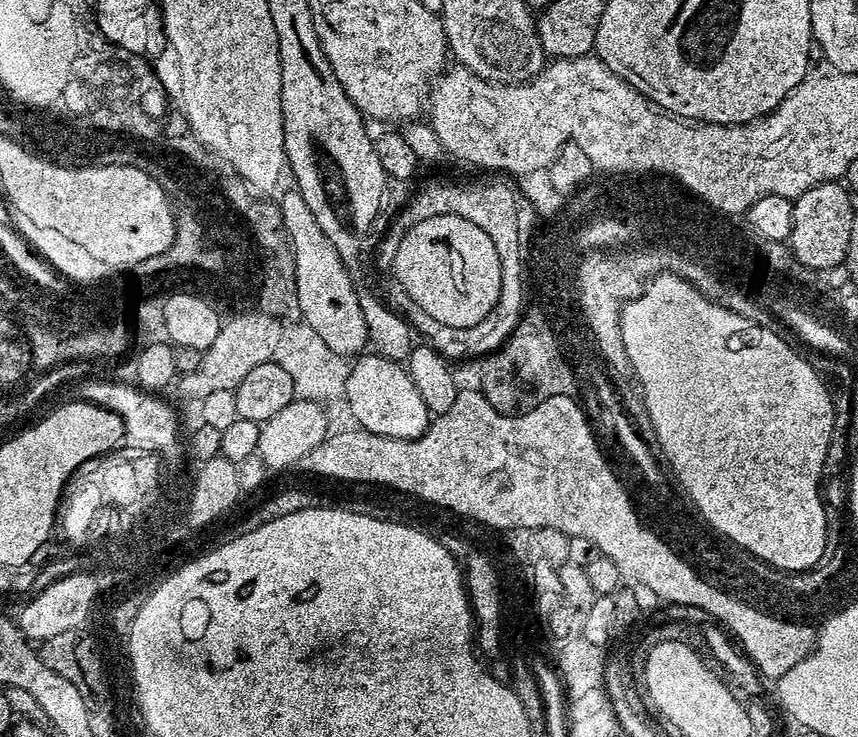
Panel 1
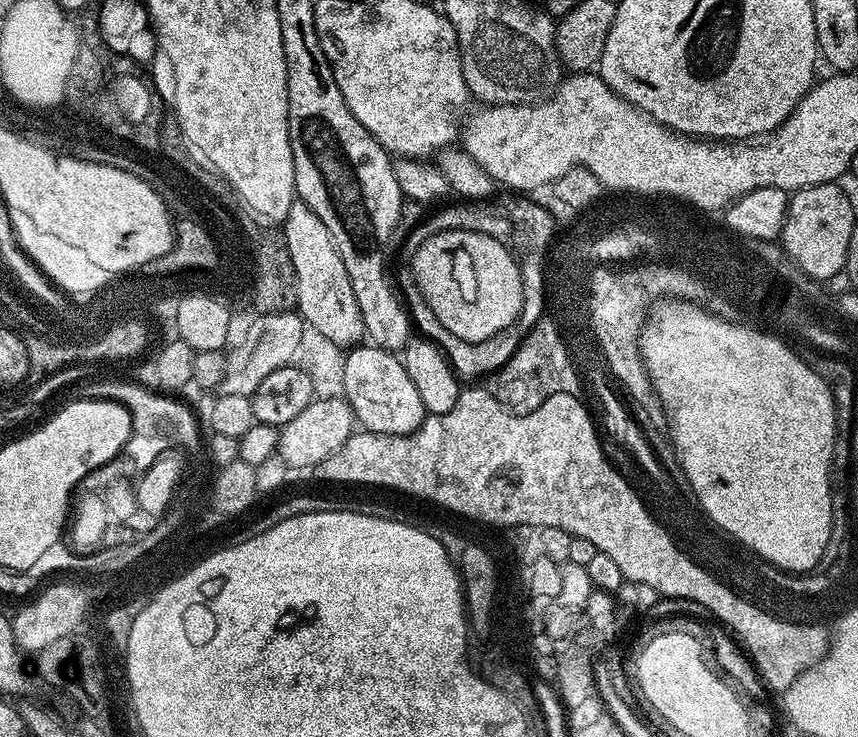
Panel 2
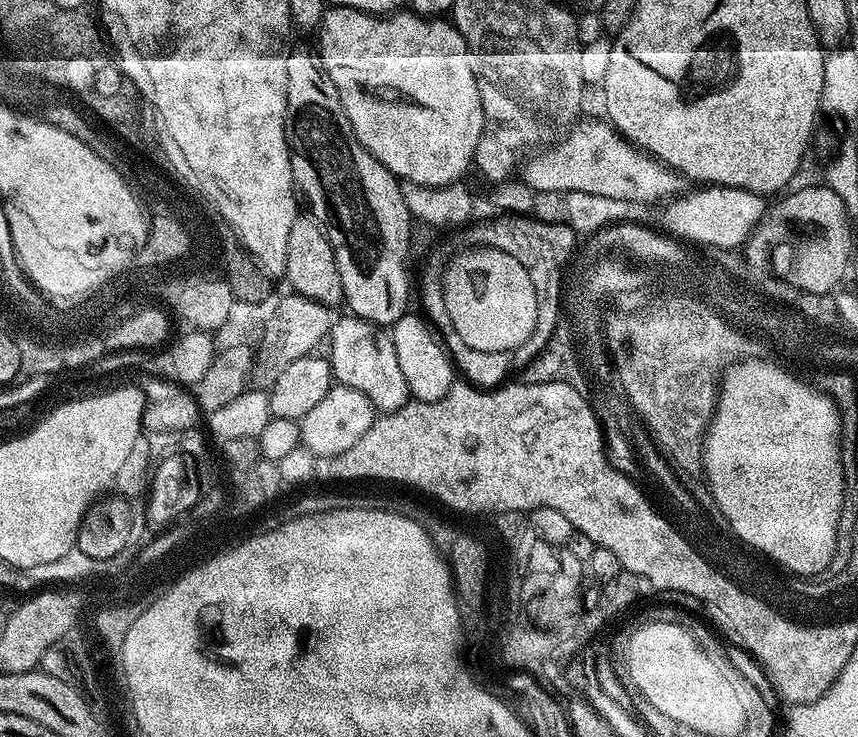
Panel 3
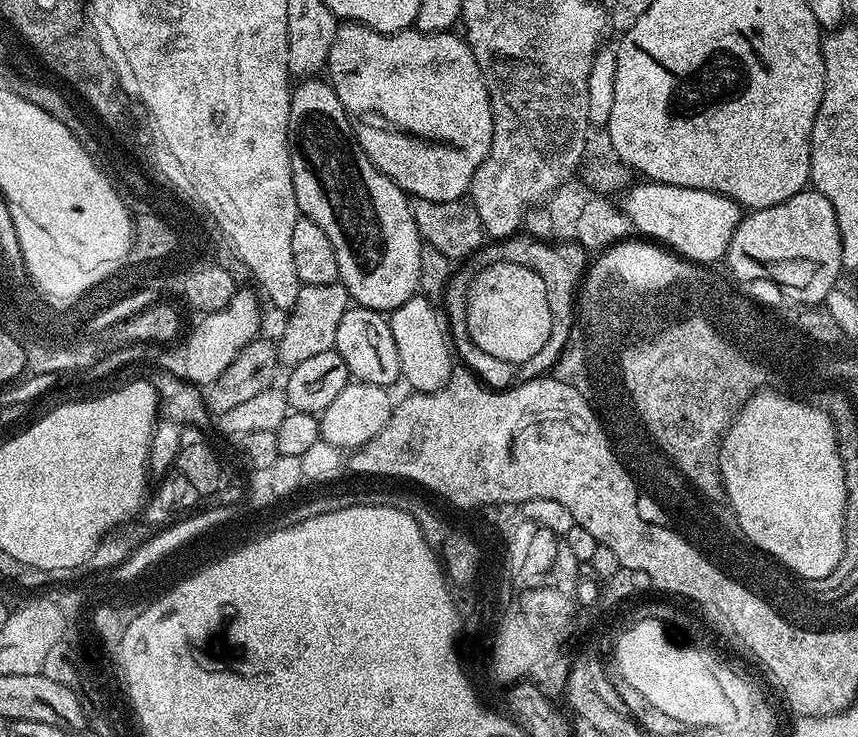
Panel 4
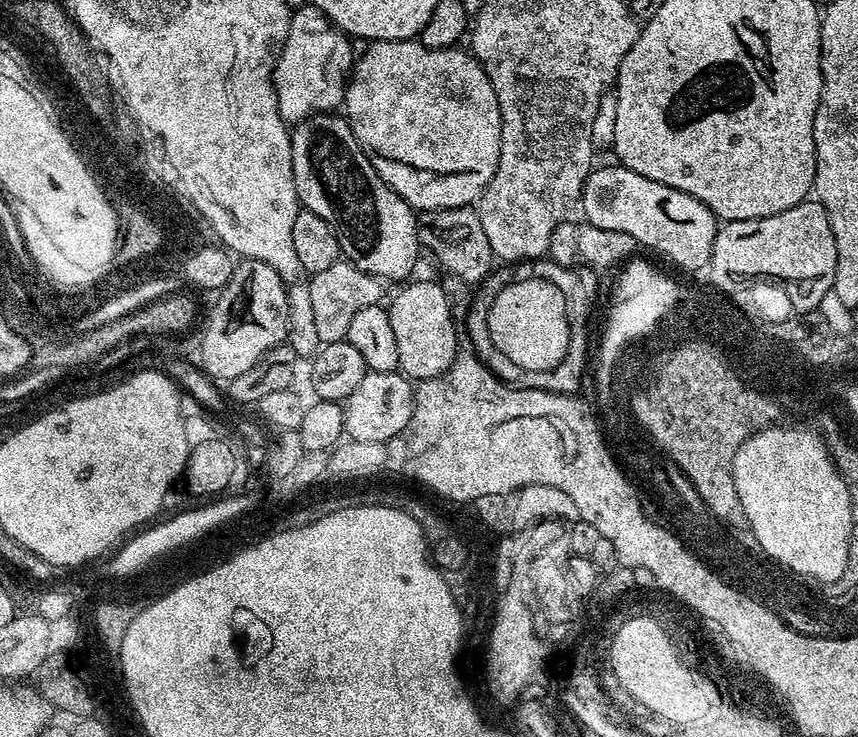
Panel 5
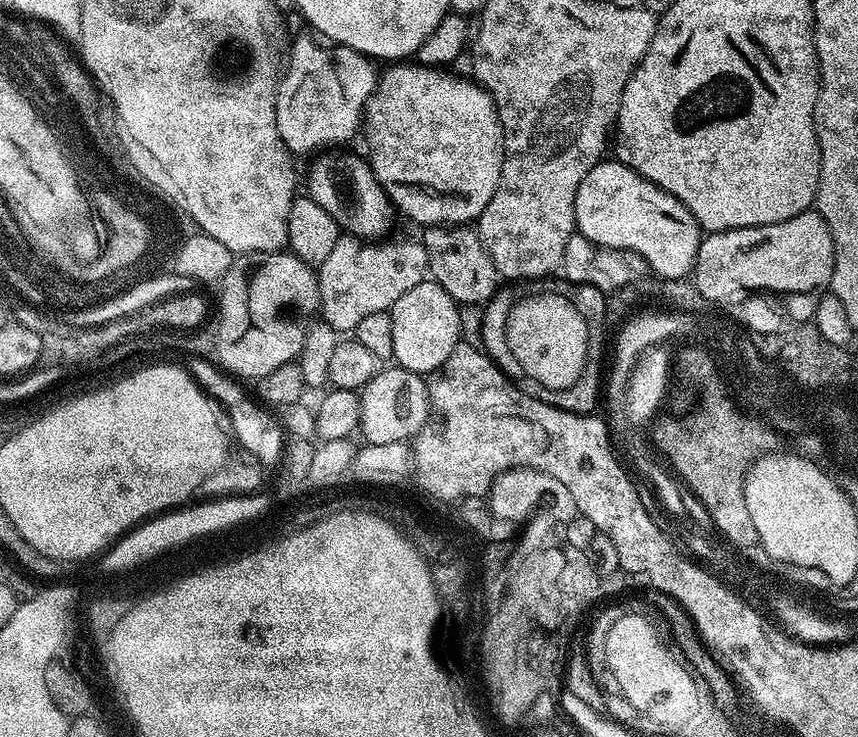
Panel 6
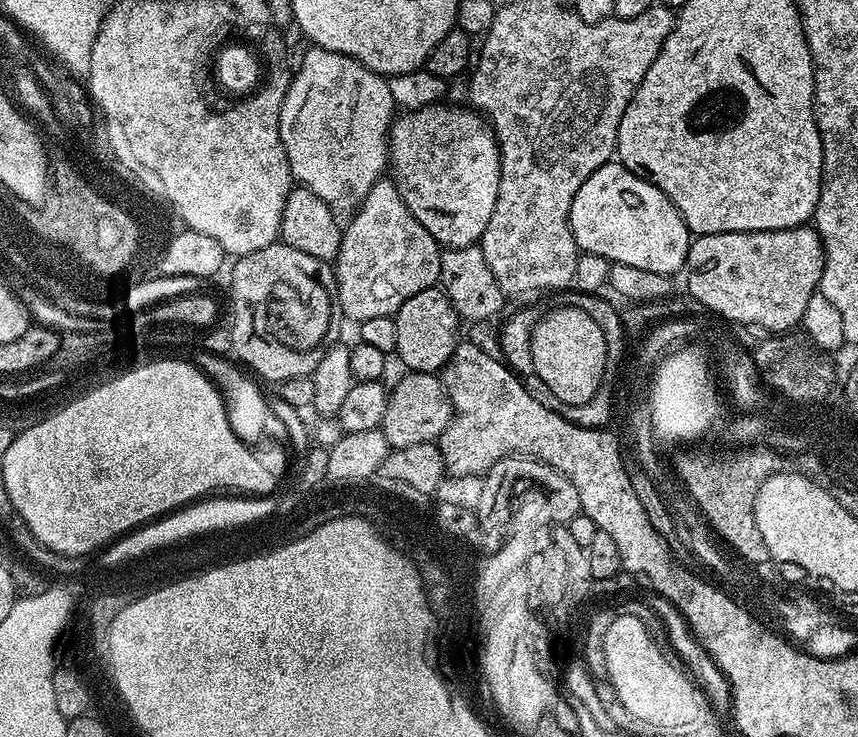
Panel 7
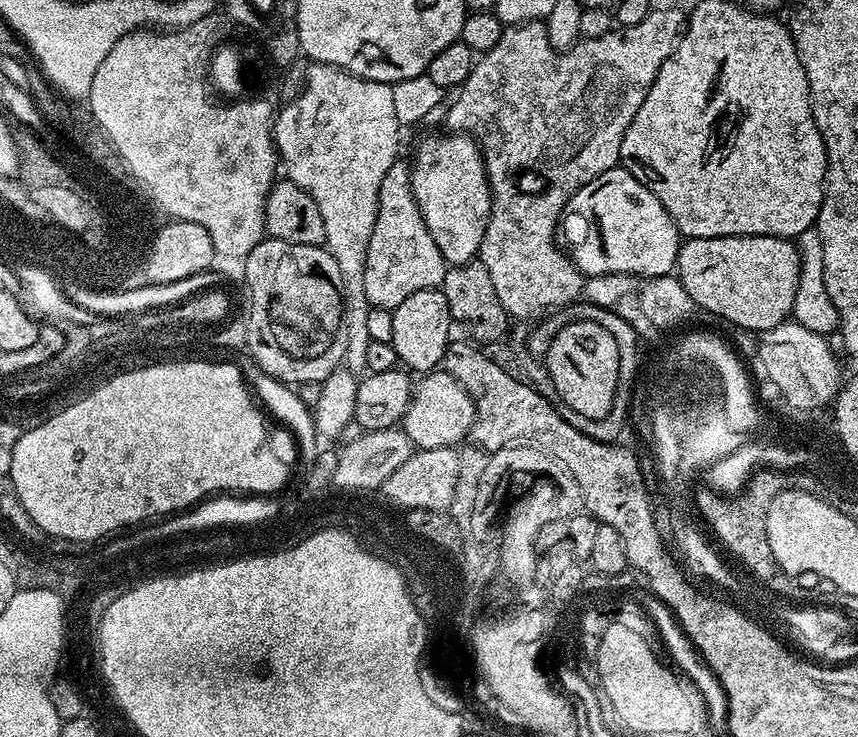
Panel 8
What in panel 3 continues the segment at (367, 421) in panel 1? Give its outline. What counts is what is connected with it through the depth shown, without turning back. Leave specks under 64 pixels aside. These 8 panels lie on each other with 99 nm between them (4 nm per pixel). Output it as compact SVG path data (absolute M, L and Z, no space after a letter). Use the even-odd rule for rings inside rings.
M344 314L344 317L333 323L330 333L332 340L332 356L330 363L335 383L344 384L354 390L362 390L366 398L370 398L372 407L381 413L396 412L410 399L410 393L406 386L406 378L402 378L402 370L398 367L398 354L394 354L394 342L391 335L381 325L372 324L369 320L359 320L357 316Z

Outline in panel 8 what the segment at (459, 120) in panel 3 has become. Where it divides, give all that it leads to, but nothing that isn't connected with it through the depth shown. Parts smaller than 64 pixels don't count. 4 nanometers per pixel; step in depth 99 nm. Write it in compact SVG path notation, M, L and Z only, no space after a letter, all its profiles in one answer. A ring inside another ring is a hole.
M452 134L452 137L428 136L417 142L416 153L410 159L410 171L416 205L445 265L473 263L481 255L484 231L488 228L488 217L492 215L492 190L488 186L488 175L484 169L484 156L480 153L479 143L467 134Z

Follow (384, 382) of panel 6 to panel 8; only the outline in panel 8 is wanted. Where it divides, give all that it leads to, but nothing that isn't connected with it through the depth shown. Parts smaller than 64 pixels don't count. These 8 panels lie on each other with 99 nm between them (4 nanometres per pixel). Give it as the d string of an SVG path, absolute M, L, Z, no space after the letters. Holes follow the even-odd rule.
M443 370L433 371L421 380L424 381L421 384L419 381L412 389L412 400L404 412L402 431L420 450L448 450L459 445L459 440L471 433L472 425L476 422L476 403L472 401L471 394L449 372Z

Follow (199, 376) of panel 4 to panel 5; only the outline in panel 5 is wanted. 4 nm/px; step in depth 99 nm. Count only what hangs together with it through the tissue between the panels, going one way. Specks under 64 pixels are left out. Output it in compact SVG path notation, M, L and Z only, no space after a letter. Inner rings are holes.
M244 258L226 286L219 289L216 305L208 312L208 321L204 324L204 333L200 336L199 367L203 368L207 376L217 382L229 382L245 374L259 363L274 348L285 343L288 339L288 299L284 290L284 283L280 275L266 262L258 262Z

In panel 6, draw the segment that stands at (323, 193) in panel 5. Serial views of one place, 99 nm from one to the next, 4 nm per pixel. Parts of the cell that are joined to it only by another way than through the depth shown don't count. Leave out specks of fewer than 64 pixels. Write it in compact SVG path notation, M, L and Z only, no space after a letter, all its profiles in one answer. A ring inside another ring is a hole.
M320 150L311 157L307 196L322 206L322 210L326 210L326 214L330 214L330 218L334 218L334 222L353 237L386 235L392 224L394 205L372 173L372 165L363 155L338 151L342 150Z

